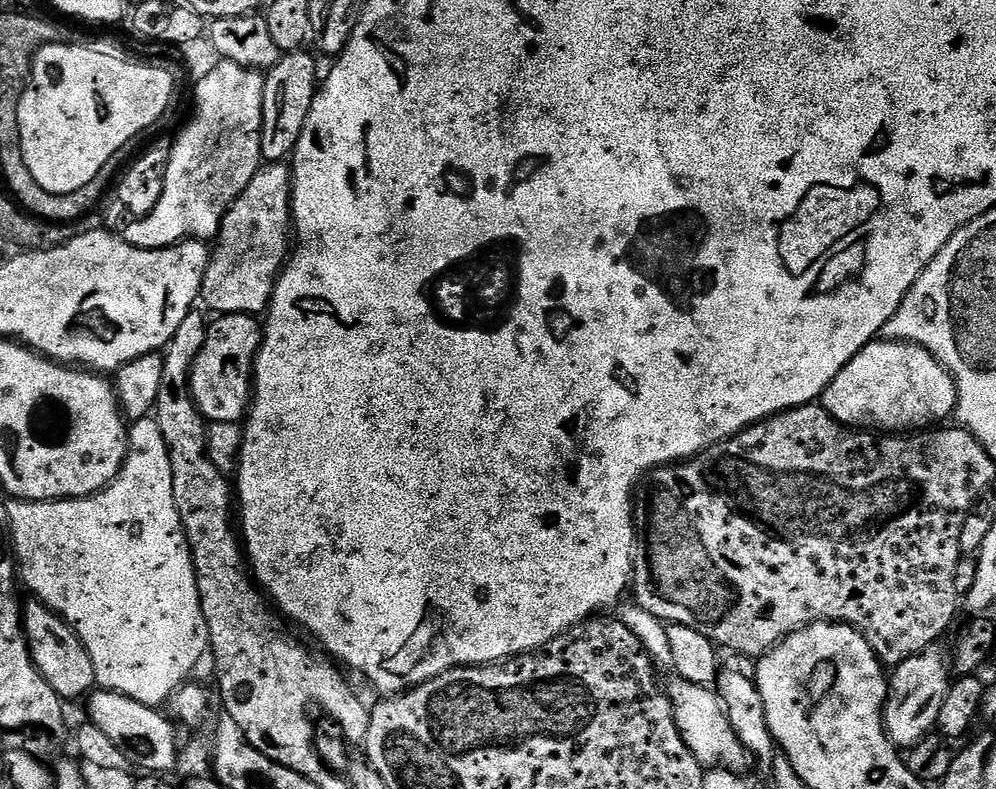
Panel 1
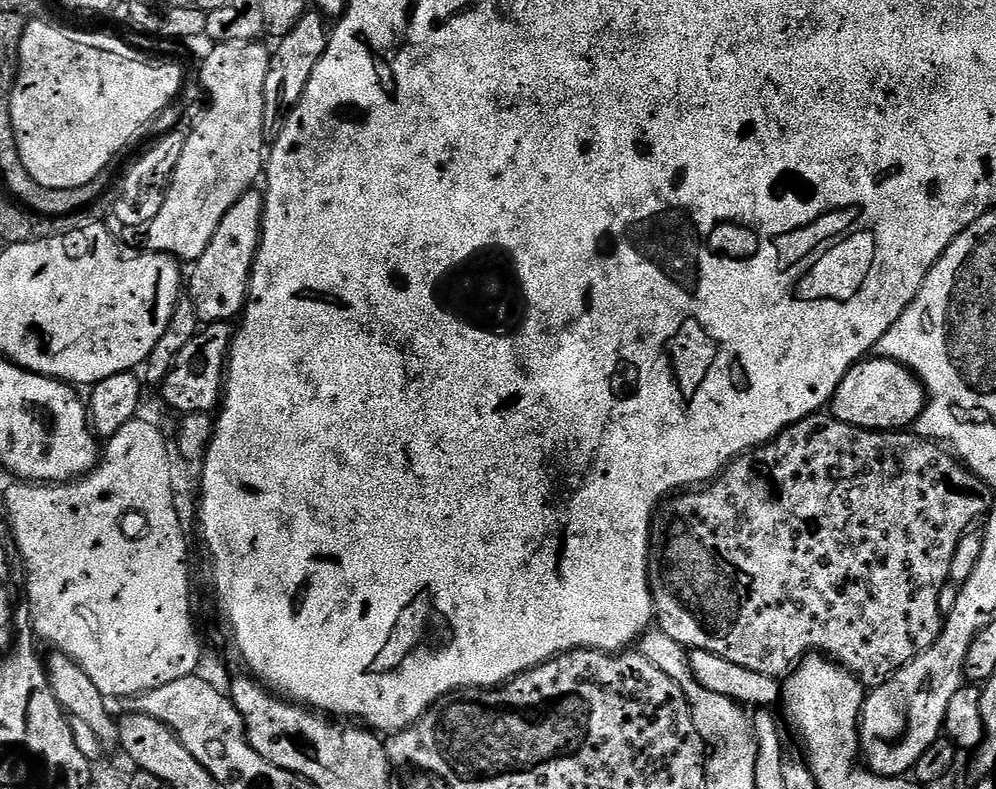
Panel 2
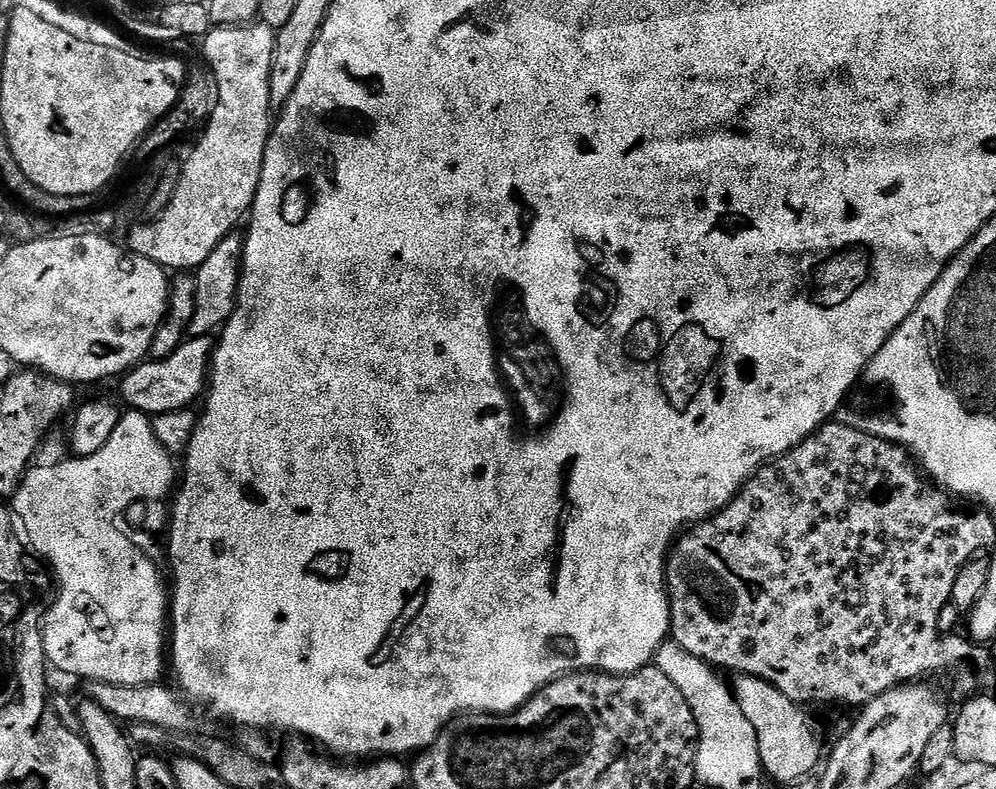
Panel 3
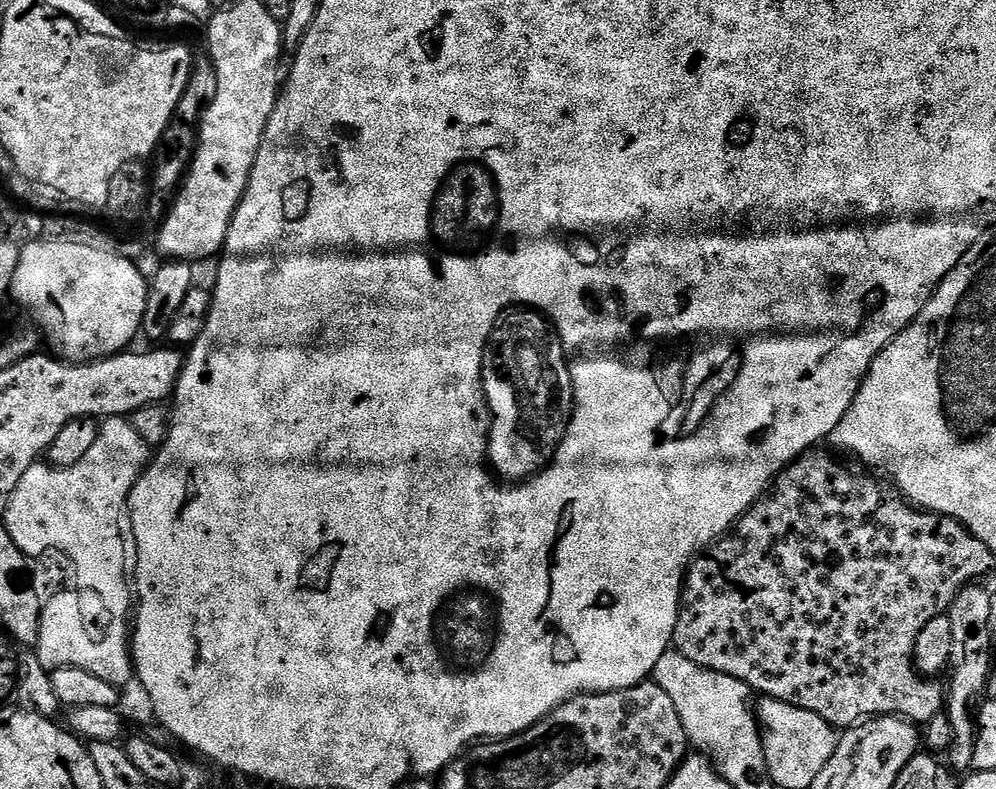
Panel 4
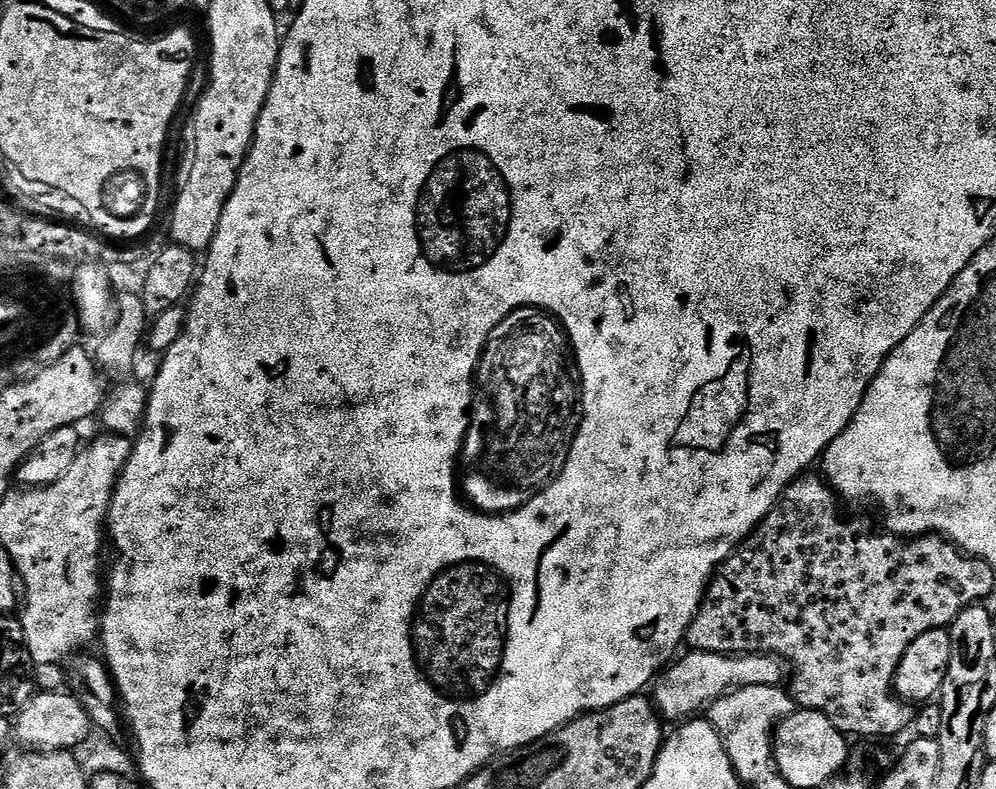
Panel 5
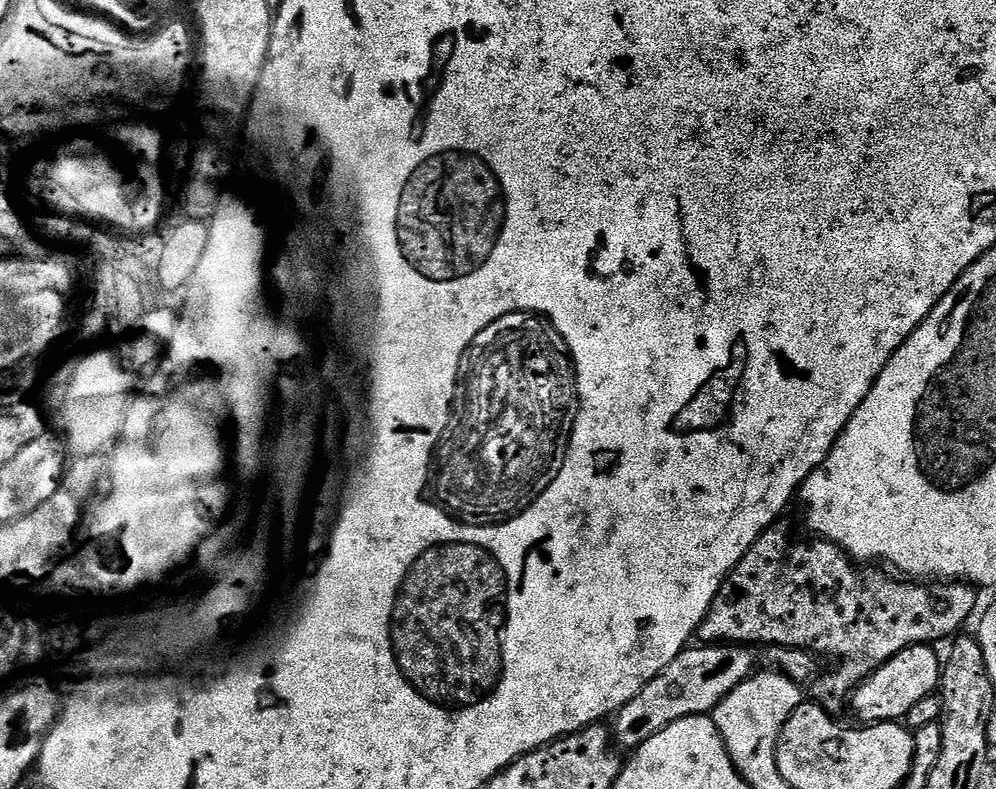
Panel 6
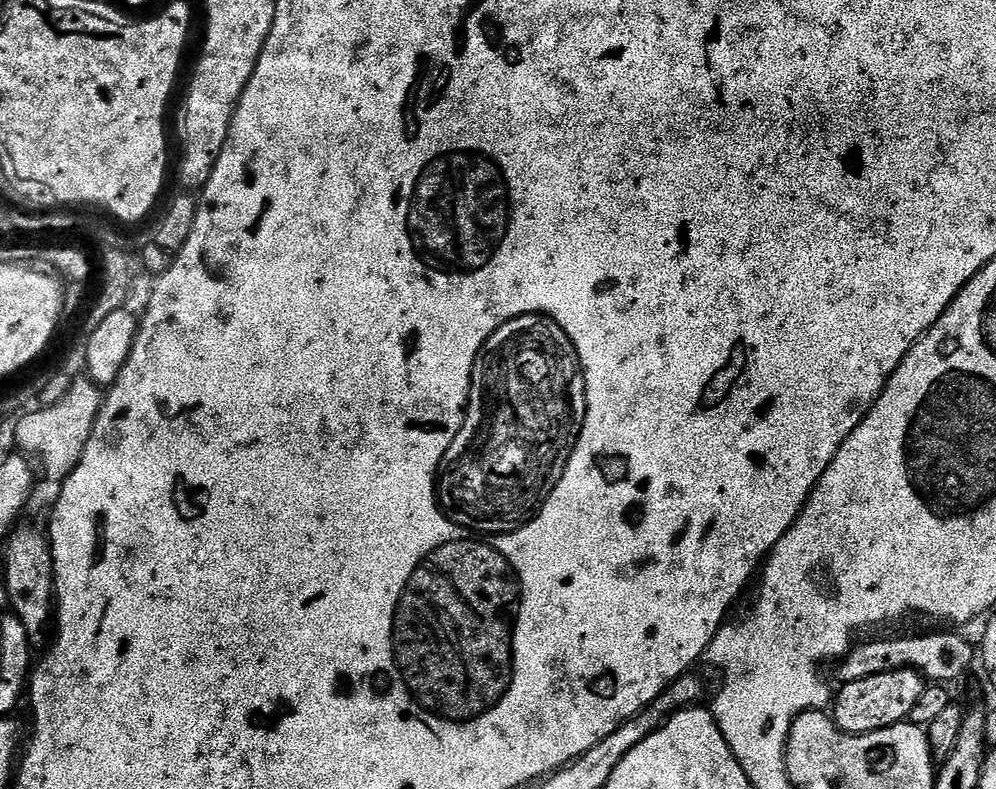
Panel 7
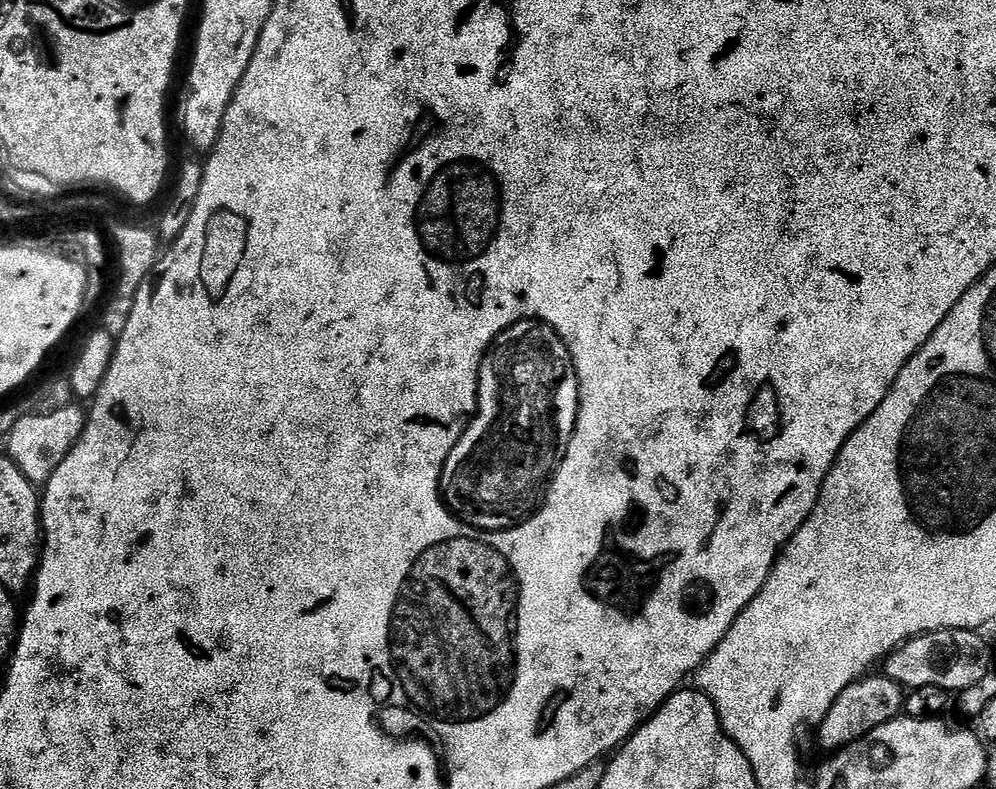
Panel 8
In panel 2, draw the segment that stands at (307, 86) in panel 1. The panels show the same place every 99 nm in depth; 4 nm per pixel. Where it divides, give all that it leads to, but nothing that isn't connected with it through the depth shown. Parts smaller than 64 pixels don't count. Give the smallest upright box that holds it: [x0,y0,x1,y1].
[264,10,330,138]

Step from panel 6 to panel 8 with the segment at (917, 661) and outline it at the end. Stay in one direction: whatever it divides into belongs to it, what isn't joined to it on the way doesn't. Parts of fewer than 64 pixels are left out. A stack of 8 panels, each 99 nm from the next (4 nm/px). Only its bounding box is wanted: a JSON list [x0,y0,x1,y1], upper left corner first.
[818,674,905,753]

